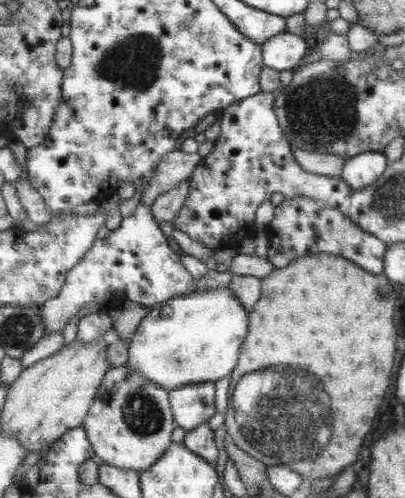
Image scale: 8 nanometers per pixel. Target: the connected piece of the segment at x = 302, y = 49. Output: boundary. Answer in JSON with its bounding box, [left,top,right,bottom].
[263,32,312,71]

